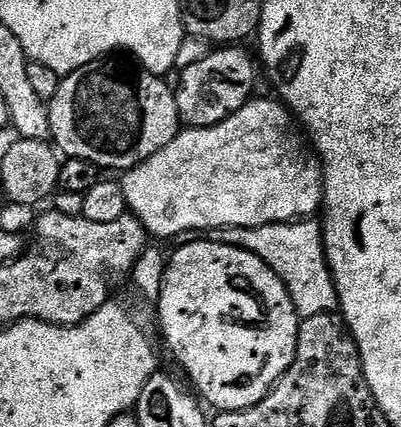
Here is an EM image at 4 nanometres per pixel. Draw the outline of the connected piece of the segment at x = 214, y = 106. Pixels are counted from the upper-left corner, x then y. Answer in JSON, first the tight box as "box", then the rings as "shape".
{"box":[175,45,259,127],"shape":[[[225,45],[220,49],[210,50],[203,61],[180,68],[181,80],[175,92],[177,108],[182,124],[190,127],[210,127],[231,117],[243,105],[254,98],[253,86],[257,83],[259,63],[244,51],[241,45]]]}

